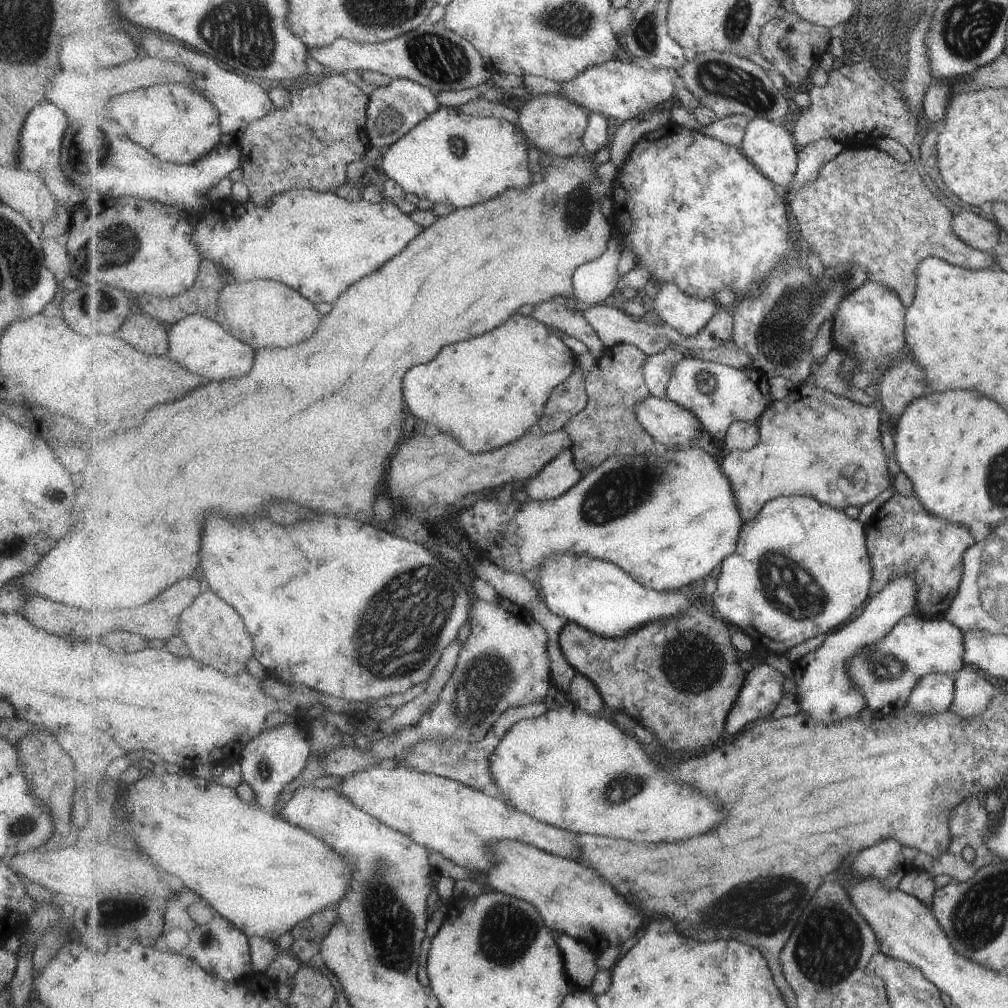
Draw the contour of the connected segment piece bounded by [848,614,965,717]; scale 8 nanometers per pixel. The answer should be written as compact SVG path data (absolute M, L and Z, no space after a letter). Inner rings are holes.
M923 614L907 615L898 620L890 634L875 645L865 648L849 665L850 675L854 683L862 690L868 700L869 709L875 716L889 716L898 713L903 708L906 698L913 690L915 683L925 675L939 673L940 675L954 676L965 664L963 656L963 635L956 626L947 622L942 616Z

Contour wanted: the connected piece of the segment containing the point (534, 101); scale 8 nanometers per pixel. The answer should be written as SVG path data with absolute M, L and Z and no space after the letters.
M547 93L535 95L520 108L518 128L526 134L529 145L550 152L558 161L584 152L584 138L589 123L590 118L582 106L565 96Z

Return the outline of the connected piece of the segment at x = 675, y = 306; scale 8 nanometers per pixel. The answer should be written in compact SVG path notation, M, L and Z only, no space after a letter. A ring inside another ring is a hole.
M673 283L661 286L651 307L664 323L686 337L696 337L719 309L715 301L689 296Z

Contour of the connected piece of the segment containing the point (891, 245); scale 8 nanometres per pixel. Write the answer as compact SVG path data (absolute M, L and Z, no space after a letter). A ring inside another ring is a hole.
M847 146L839 156L826 162L819 169L817 178L787 191L787 203L799 224L800 234L814 249L826 270L839 265L859 265L866 269L870 280L894 292L904 307L915 298L914 270L927 257L937 257L962 269L979 270L994 266L991 253L978 251L957 238L951 230L951 212L929 192L919 180L921 171L914 164L899 164L877 146Z

